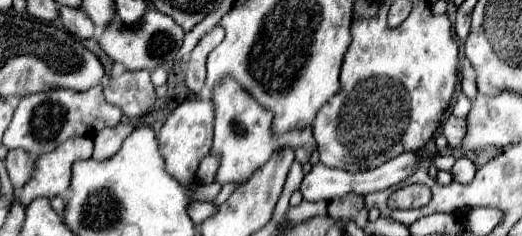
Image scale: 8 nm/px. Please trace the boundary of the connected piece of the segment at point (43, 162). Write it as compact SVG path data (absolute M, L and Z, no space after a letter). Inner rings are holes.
M69 138L67 142L63 142L63 146L59 146L59 150L53 150L51 154L37 156L35 174L33 174L31 182L27 182L27 186L23 186L23 190L19 192L19 202L23 206L27 206L39 196L55 198L55 196L65 194L71 186L71 166L73 166L73 162L87 160L87 158L91 158L91 154L93 154L93 140L91 138Z

